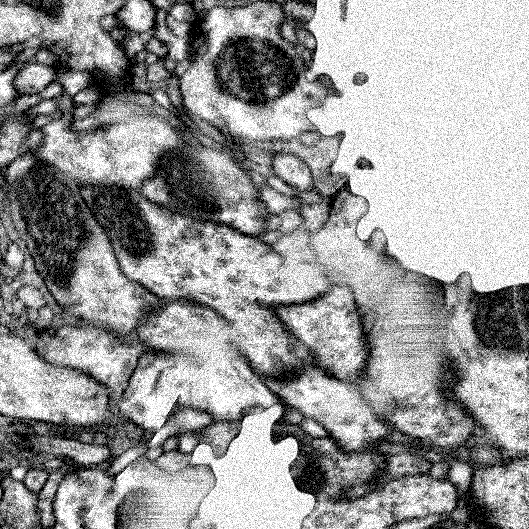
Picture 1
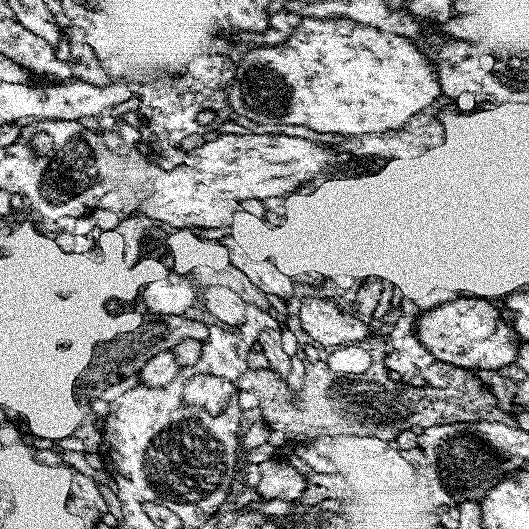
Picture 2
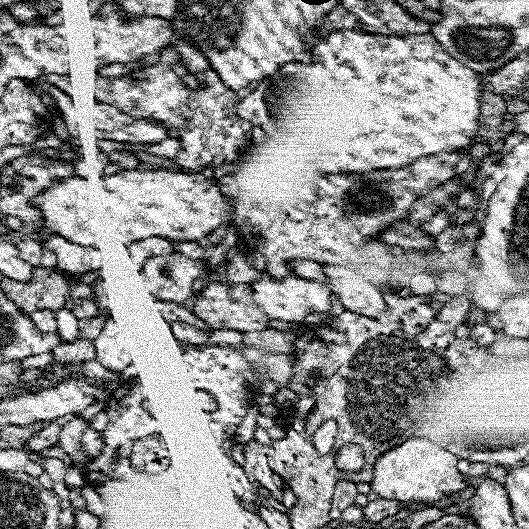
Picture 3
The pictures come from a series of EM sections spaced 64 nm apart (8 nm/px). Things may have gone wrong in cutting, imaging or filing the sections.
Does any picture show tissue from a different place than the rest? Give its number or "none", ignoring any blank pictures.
1

